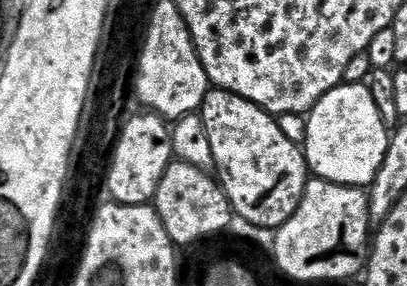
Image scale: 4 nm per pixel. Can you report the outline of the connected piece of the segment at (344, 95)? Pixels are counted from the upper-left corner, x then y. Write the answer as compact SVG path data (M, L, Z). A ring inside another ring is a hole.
M344 83L326 93L306 116L308 128L302 138L302 150L308 170L317 180L367 189L372 186L386 157L390 128L382 121L378 105L364 83Z

